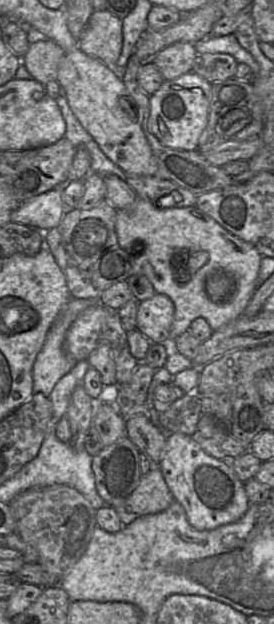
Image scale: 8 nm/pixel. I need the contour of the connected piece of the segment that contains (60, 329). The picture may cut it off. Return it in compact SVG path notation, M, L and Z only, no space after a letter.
M71 298L52 323L45 343L33 366L33 390L49 397L56 383L77 363L63 349L66 333L87 307L98 302L95 299Z

